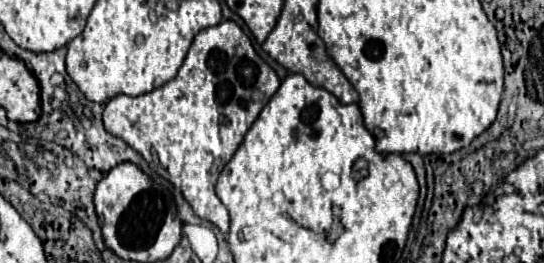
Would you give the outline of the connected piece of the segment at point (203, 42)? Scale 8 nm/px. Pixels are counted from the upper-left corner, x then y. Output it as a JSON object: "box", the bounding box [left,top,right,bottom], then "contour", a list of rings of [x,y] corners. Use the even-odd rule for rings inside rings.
{"box":[103,21,279,235],"contour":[[[223,21],[215,27],[203,29],[195,37],[175,79],[167,81],[163,87],[145,95],[113,97],[105,105],[103,123],[109,133],[113,133],[115,137],[121,137],[129,147],[141,153],[143,159],[157,175],[161,175],[167,181],[171,181],[171,177],[179,177],[183,197],[187,199],[195,215],[213,223],[223,235],[227,235],[229,213],[225,205],[219,201],[219,197],[215,195],[215,183],[219,179],[221,169],[231,161],[245,133],[249,131],[249,127],[259,117],[261,109],[275,95],[277,89],[279,89],[277,73],[255,53],[251,39],[243,33],[243,29],[237,23]]]}

